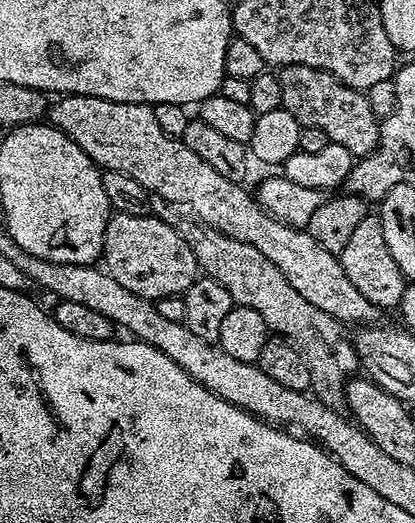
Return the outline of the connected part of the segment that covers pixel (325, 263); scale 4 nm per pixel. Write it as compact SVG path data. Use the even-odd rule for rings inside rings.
M64 95L51 102L46 117L74 139L101 170L130 175L130 179L142 183L149 193L184 206L195 220L222 231L222 235L230 235L230 239L238 239L238 243L258 247L258 251L290 279L290 287L294 287L302 299L326 311L326 315L334 315L334 319L343 321L348 327L364 327L381 320L382 310L346 279L346 271L342 271L337 254L319 245L307 228L289 225L266 212L255 196L244 190L241 182L218 175L218 171L214 171L206 159L194 155L181 138L166 135L166 131L158 127L158 119L154 119L153 106Z

